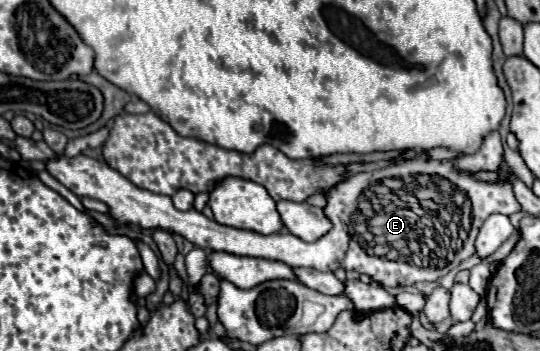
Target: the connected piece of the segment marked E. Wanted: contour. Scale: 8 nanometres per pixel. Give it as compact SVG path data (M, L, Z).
M492 131L484 137L478 153L464 155L454 161L426 161L424 173L418 175L410 175L408 167L402 165L390 165L378 169L376 173L362 171L348 175L336 183L336 187L326 191L324 215L328 215L332 229L314 243L306 243L288 232L256 235L256 231L220 225L196 209L178 211L168 195L144 191L124 179L124 175L108 167L104 161L86 155L76 155L70 159L56 155L54 159L46 161L46 171L74 195L104 201L110 207L110 217L122 227L160 227L180 233L184 239L202 249L274 259L290 267L312 267L318 271L336 271L338 267L356 269L358 273L380 281L388 289L396 285L414 285L420 281L438 281L458 263L474 255L474 239L488 215L502 213L510 217L512 213L522 211L512 191L512 179L484 183L472 177L478 171L500 173L504 167L502 155L504 149L500 135L498 131Z

